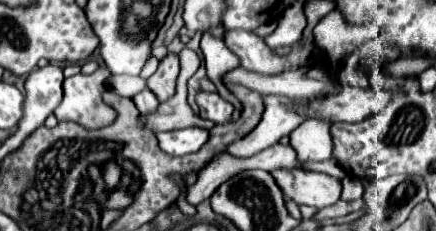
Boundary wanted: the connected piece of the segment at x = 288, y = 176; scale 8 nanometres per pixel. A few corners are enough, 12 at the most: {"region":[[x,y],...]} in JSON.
{"region":[[275,169],[283,195],[321,209],[337,203],[341,183],[325,173]]}

